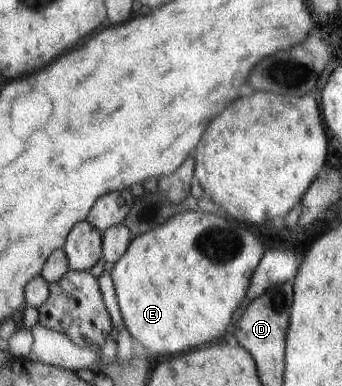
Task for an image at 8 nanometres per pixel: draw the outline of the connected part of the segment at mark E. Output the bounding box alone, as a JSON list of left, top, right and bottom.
[113,209,264,356]

